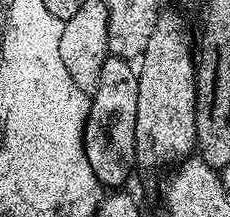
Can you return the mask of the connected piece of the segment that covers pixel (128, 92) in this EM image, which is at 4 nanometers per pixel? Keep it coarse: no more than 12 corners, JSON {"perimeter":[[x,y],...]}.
{"perimeter":[[108,57],[83,130],[89,169],[119,189],[135,165],[139,72]]}

